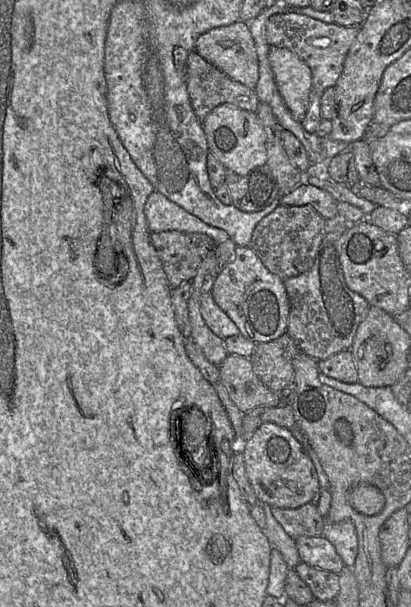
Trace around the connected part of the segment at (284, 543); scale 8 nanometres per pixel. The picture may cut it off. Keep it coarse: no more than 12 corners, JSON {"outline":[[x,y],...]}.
{"outline":[[260,504],[266,526],[261,529],[272,549],[278,550],[288,569],[301,562],[293,540]]}

